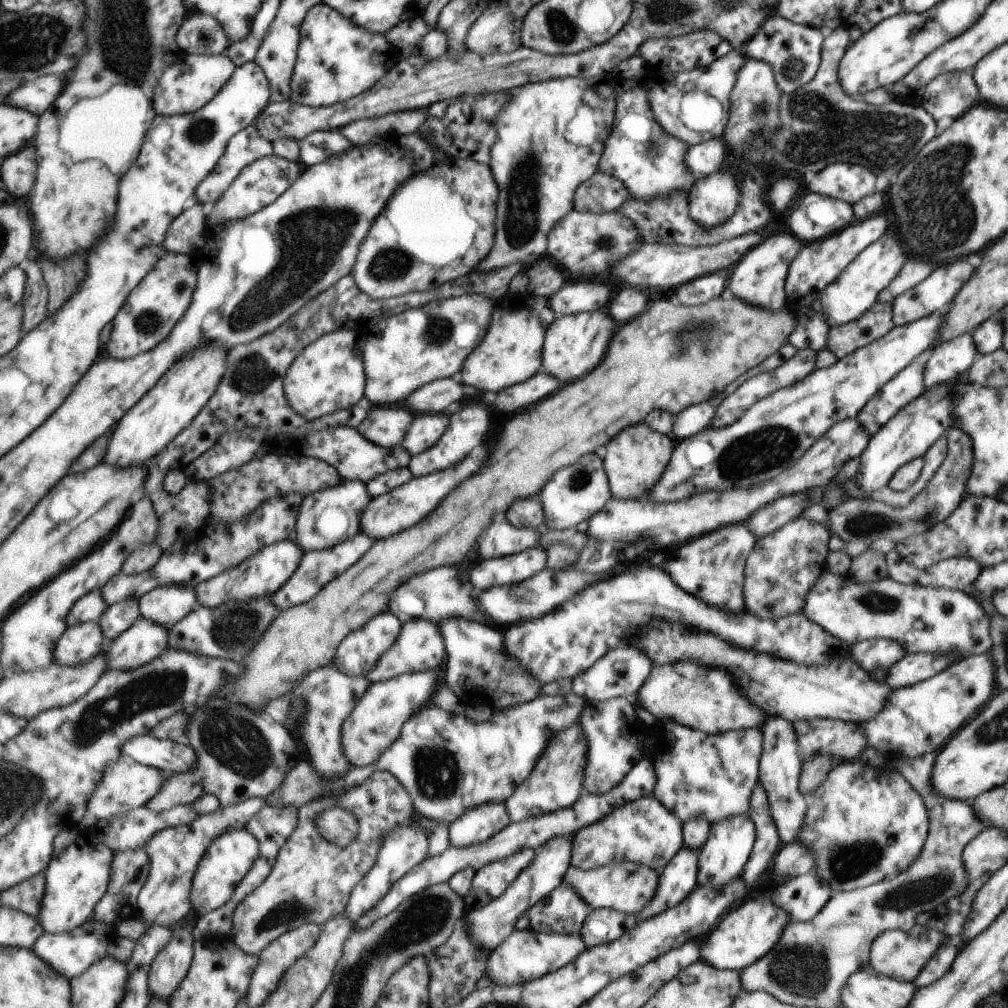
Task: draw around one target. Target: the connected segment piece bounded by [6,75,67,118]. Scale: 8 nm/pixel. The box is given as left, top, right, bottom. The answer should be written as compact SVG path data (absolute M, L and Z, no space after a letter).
M45 75L32 81L26 81L6 103L24 108L40 118L41 114L45 114L57 102L61 92L65 90L65 84L67 84L65 78L55 75Z

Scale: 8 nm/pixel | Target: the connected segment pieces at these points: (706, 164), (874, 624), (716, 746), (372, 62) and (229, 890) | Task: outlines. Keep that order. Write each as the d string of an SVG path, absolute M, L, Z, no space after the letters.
M720 138L690 145L685 160L688 171L700 179L721 170L725 158L723 146Z
M825 569L818 576L815 586L810 588L802 613L831 637L847 645L859 643L865 639L891 639L902 645L907 655L911 653L951 654L956 657L955 661L969 655L987 653L993 646L989 633L989 619L979 602L967 592L914 584L906 585L888 577L874 583L859 583L851 580L849 575L842 577Z
M659 719L654 734L656 739L650 756L659 784L654 784L652 796L667 810L684 823L703 817L709 826L723 819L748 816L750 794L758 786L757 760L762 734L757 728L707 736L683 728L675 721Z
M319 3L309 10L301 27L301 42L298 48L298 60L292 76L292 93L290 100L300 105L310 107L328 107L334 104L347 102L361 94L363 90L369 91L377 81L391 70L388 52L391 52L391 43L375 34L365 34L364 28L358 27L345 18L340 12L328 4Z
M231 829L223 833L218 839L212 842L194 878L194 885L191 893L193 913L198 917L213 912L227 904L239 882L254 866L255 861L262 856L262 849L258 837L245 829Z

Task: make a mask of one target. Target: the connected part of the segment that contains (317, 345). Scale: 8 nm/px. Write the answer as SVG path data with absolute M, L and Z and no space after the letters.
M339 329L307 345L286 372L285 392L290 405L310 423L355 406L363 394L365 376L361 348L354 329Z

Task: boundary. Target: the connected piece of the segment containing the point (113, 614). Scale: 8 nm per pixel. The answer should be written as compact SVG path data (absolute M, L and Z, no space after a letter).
M127 599L108 606L99 623L107 641L117 639L142 616L140 601Z

